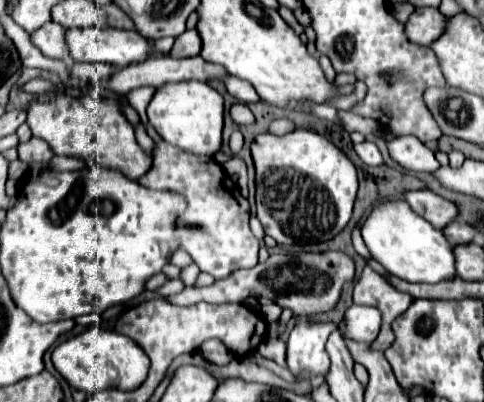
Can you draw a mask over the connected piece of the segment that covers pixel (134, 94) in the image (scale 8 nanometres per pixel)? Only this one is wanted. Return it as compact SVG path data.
M154 88L130 90L130 94L128 94L128 102L130 102L130 104L132 104L132 108L137 111L140 121L143 123L145 128L149 124L146 114L146 106L148 106L148 102L150 102L152 94L154 94Z

